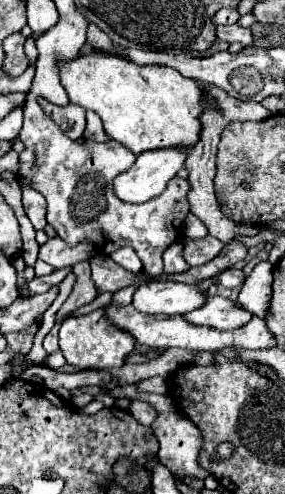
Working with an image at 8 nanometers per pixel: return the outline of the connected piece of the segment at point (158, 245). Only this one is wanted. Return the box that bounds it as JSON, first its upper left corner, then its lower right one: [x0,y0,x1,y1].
[18,96,190,276]

